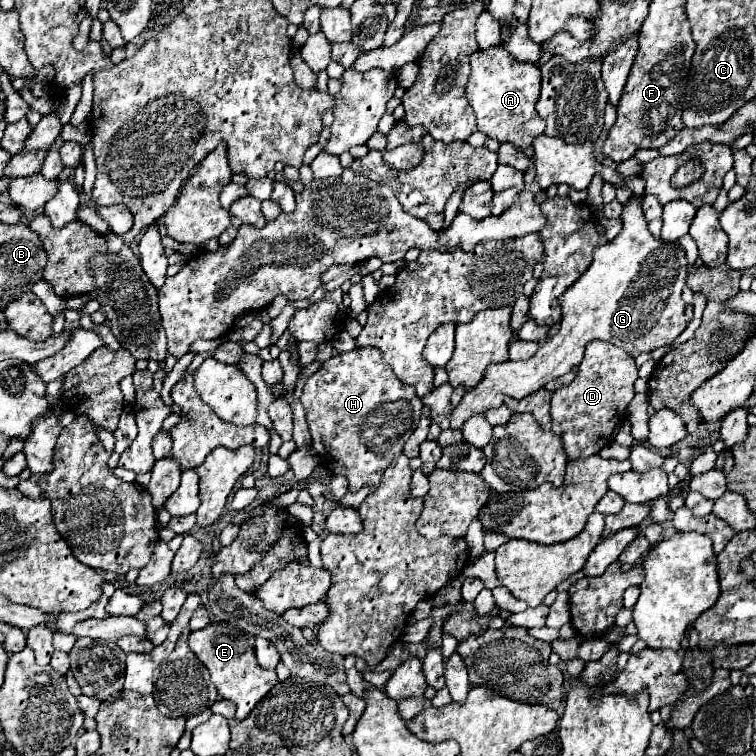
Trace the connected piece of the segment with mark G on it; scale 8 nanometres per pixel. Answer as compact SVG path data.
M629 201L623 207L621 221L621 233L593 251L593 263L589 269L559 297L563 313L559 333L549 337L527 361L489 365L483 379L467 391L459 407L453 409L451 429L461 429L463 421L473 413L499 407L507 395L523 399L541 389L547 381L565 375L571 367L579 365L585 345L591 339L613 343L637 357L639 353L651 353L659 347L671 345L683 333L687 325L683 317L685 303L681 299L681 289L687 281L685 251L677 243L655 239L647 229L641 205L635 201Z

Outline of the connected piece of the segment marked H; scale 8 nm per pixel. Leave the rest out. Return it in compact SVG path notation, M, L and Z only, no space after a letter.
M359 347L349 353L339 353L327 359L317 373L313 373L303 387L301 403L307 413L307 423L311 431L311 449L319 457L321 465L325 465L333 475L345 475L349 479L349 491L359 491L365 483L369 487L377 487L383 471L389 467L393 459L397 459L415 431L423 401L415 395L415 387L401 383L395 379L391 367L383 363L379 349L375 347Z

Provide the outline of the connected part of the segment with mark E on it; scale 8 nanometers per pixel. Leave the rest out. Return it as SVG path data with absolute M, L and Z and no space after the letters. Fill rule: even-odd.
M211 623L189 635L189 647L199 657L199 661L209 669L217 693L223 699L229 699L237 705L235 719L245 719L249 711L277 685L275 671L267 671L259 667L255 659L255 649L247 633L231 631L231 627L221 623Z

